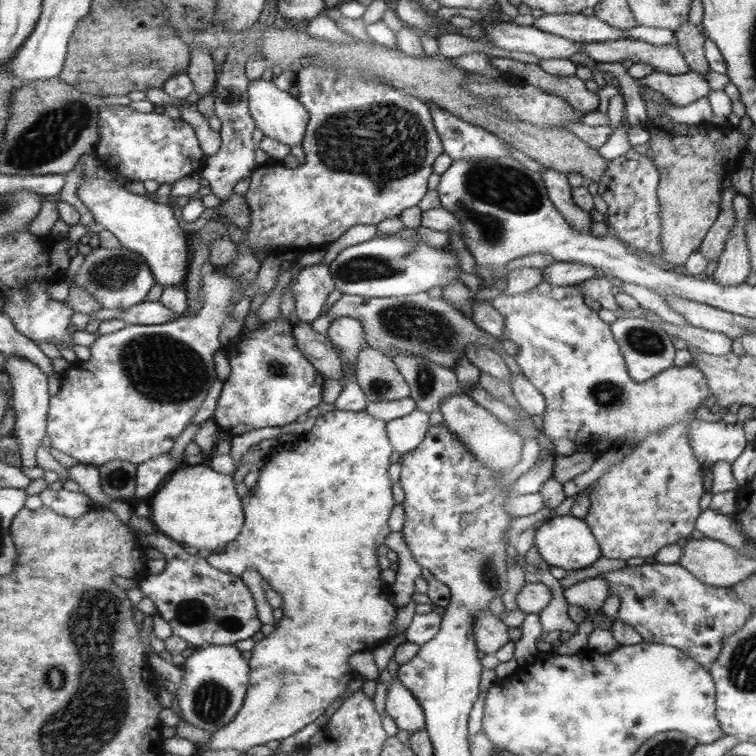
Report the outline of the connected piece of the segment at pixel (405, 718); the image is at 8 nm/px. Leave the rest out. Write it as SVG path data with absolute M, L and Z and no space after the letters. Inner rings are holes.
M394 679L387 687L384 709L393 719L396 727L407 734L411 734L417 729L425 729L424 714L421 706L413 698L411 692Z

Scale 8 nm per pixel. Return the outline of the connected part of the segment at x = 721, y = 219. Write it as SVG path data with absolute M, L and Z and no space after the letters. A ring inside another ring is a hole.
M732 187L723 190L724 196L720 201L720 213L716 216L716 221L713 222L712 228L705 233L704 240L696 248L701 253L705 260L715 260L723 246L725 246L725 238L735 222L735 213L732 209L732 199L730 195L734 192Z

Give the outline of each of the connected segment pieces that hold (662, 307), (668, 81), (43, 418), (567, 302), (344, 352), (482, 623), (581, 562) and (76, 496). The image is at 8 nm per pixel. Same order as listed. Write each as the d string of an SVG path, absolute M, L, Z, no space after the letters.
M622 282L620 292L634 298L637 301L638 307L650 310L659 316L660 320L670 322L673 325L687 323L683 320L682 316L679 316L677 312L673 312L673 310L669 308L669 304L663 300L663 297L647 287Z
M652 72L648 76L637 79L636 83L659 91L659 94L663 94L673 106L689 104L697 98L706 97L710 92L707 80L695 72L687 72L683 75Z
M7 355L5 368L7 374L11 376L11 382L15 388L11 403L17 415L14 430L21 445L21 454L5 452L5 454L1 454L1 459L13 466L33 468L33 466L37 466L37 447L42 445L43 438L48 435L48 414L52 397L49 394L49 378L43 374L39 366L21 355Z
M541 281L534 288L531 288L531 289L527 290L526 292L519 293L518 295L508 296L508 295L500 295L499 294L494 299L491 299L490 305L503 317L503 328L502 328L503 331L501 331L501 334L503 334L502 338L507 339L507 340L511 340L511 342L513 342L513 344L515 344L515 346L517 346L517 348L518 348L518 352L514 356L514 360L515 360L517 366L519 366L519 368L521 369L521 372L525 376L525 378L527 378L527 380L529 380L529 382L531 382L531 384L543 395L543 399L545 399L545 410L543 410L543 416L541 416L542 417L542 430L541 430L541 432L545 436L547 436L547 438L551 439L551 440L553 440L555 438L565 438L567 440L572 440L572 441L577 440L577 438L583 438L583 441L585 442L585 446L589 450L589 448L591 448L593 444L600 443L600 439L603 438L603 436L607 436L607 440L609 440L609 442L610 442L609 448L613 448L613 447L619 448L625 442L625 439L626 439L625 434L627 434L627 432L633 432L633 436L634 436L633 440L636 440L636 443L632 444L630 446L635 447L635 445L637 445L637 442L644 440L644 437L649 436L649 433L655 433L659 429L663 429L665 427L675 425L675 424L679 423L679 421L683 421L683 423L685 423L685 425L688 426L689 446L692 446L693 453L696 454L696 459L697 459L697 461L699 461L701 463L701 465L705 465L707 467L707 464L711 464L711 462L715 463L715 462L719 462L719 461L729 462L729 464L731 465L732 462L737 458L737 456L739 456L739 453L745 448L745 445L747 444L747 440L744 438L743 426L741 424L739 424L738 422L735 422L732 424L727 424L727 423L723 422L722 420L718 420L715 422L706 422L706 421L701 422L701 420L693 420L693 408L695 408L695 406L699 406L699 404L701 404L701 402L703 402L703 398L705 398L705 396L707 396L707 394L710 394L711 391L709 390L708 380L704 378L704 375L701 374L701 371L697 370L697 368L691 368L691 364L688 364L685 367L671 366L671 367L667 368L667 370L663 370L663 372L659 372L659 374L657 374L657 376L653 376L653 378L649 378L649 380L645 380L645 382L640 382L640 383L633 382L633 379L629 377L627 367L624 365L624 357L620 353L619 347L617 346L615 339L611 338L611 333L612 333L611 327L607 326L607 324L603 324L603 322L601 322L601 320L599 320L599 316L597 316L597 312L593 312L593 310L591 310L591 308L587 308L587 306L585 306L585 304L583 304L583 300L581 300L581 294L579 294L579 292L577 292L577 288L575 288L575 285L552 286L551 284L548 284L547 282Z
M341 316L331 321L327 331L327 338L331 341L333 349L337 351L341 359L341 379L347 379L349 375L355 375L357 369L357 353L365 349L365 336L359 320Z
M488 610L476 612L473 630L477 646L485 655L497 652L509 641L509 628Z
M572 515L551 517L541 524L534 534L537 553L549 567L555 566L565 571L574 571L591 566L602 556L600 546L588 524L583 519L574 518Z
M46 488L40 496L44 506L68 518L78 518L88 510L95 508L94 504L91 504L88 498L79 492L69 492L64 489L53 491Z

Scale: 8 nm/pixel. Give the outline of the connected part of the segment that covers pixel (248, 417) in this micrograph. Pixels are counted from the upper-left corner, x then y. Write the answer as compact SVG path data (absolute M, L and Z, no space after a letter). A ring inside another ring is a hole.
M282 315L275 319L260 323L255 329L238 338L225 349L225 356L229 360L229 378L222 381L221 390L216 400L212 419L219 430L228 436L249 433L251 430L274 428L289 424L305 415L310 408L321 402L321 384L323 375L301 354L292 335L293 325Z

